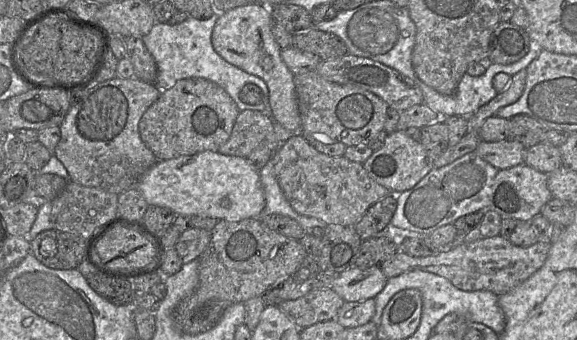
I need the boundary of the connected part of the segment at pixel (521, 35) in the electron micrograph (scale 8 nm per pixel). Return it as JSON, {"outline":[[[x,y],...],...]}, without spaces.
{"outline":[[[511,21],[499,22],[488,45],[489,64],[512,64],[522,59],[530,49],[527,31]]]}

